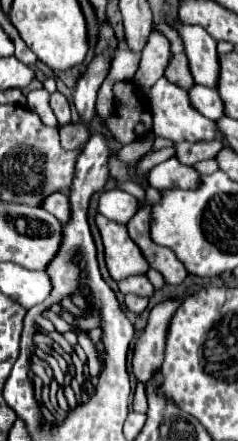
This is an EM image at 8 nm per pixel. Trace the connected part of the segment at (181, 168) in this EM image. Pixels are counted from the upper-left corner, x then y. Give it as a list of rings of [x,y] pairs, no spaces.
[[[171,157],[159,165],[155,165],[151,171],[149,171],[149,185],[155,187],[155,189],[193,189],[193,187],[199,187],[201,185],[201,175],[193,169],[193,167],[187,167],[183,163],[179,163],[177,157]]]

